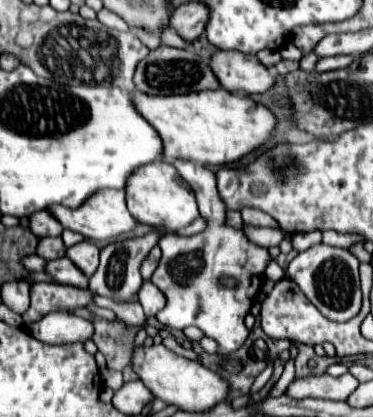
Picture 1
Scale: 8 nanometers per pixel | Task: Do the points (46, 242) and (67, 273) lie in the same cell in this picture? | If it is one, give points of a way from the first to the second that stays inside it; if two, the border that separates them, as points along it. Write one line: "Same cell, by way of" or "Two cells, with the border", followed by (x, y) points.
Two cells, with the border (46, 262), (52, 261), (53, 259), (60, 259), (61, 257), (66, 256)

